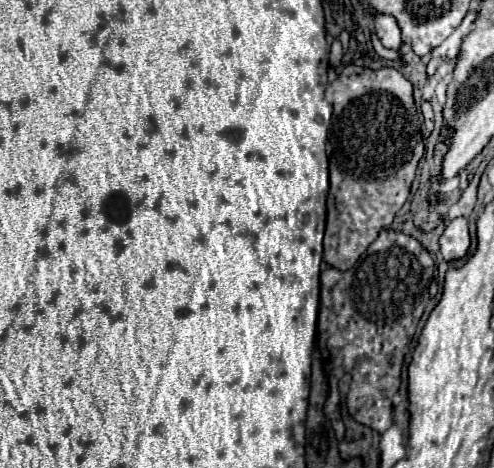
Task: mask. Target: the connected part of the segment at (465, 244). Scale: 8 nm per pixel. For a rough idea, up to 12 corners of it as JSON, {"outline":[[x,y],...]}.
{"outline":[[451,220],[439,246],[447,262],[467,256],[467,220]]}

